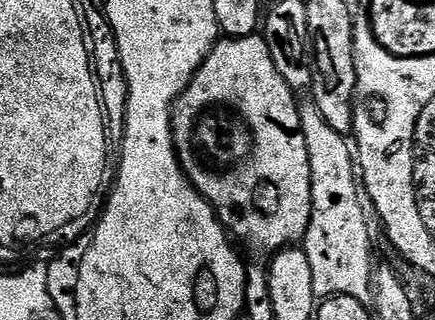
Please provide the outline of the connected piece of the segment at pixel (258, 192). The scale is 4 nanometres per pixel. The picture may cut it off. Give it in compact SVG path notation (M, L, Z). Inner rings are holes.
M262 35L236 36L223 38L211 49L211 53L205 58L205 62L195 75L191 77L189 86L175 99L171 105L171 133L175 143L175 153L179 156L179 167L187 176L187 181L211 203L211 209L223 223L223 227L240 245L252 248L255 252L267 252L274 254L282 248L290 248L298 245L303 235L309 230L309 218L311 217L311 171L309 170L309 150L305 146L305 134L301 130L301 118L299 117L300 101L296 93L277 74L277 66L273 66L273 54L269 54L269 46L263 41Z

